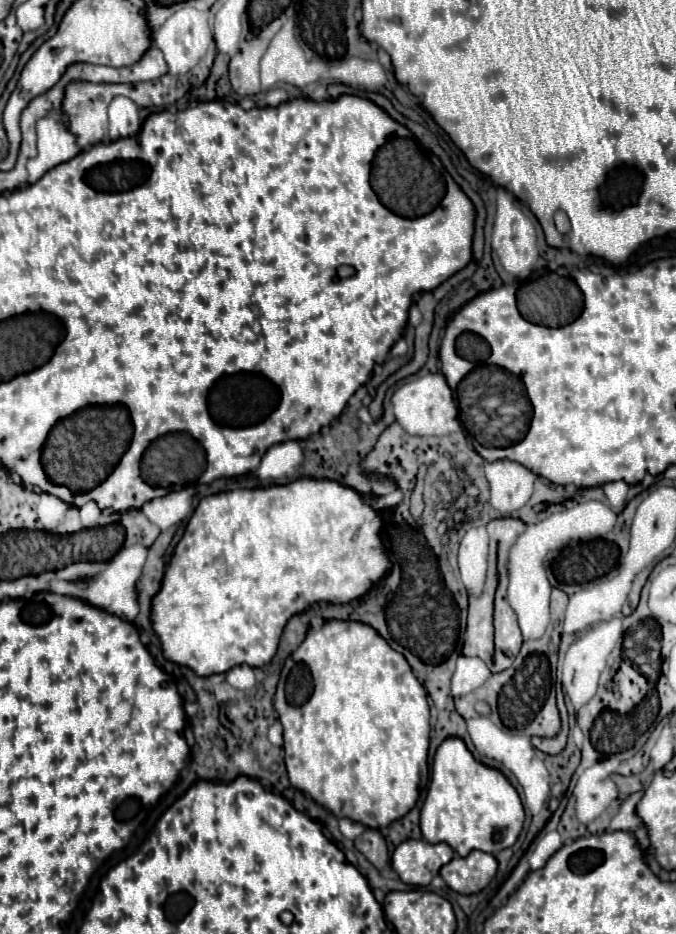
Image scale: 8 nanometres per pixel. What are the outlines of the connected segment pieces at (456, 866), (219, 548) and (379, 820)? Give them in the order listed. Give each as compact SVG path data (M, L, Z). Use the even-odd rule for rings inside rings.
M471 851L467 857L455 855L451 863L441 869L443 881L461 895L483 891L497 873L497 859L485 851Z
M301 477L301 479L295 479L287 485L271 485L271 487L257 487L257 489L235 489L235 491L217 493L217 495L201 499L193 517L187 523L183 539L177 543L177 547L173 551L173 557L171 557L171 561L167 565L167 571L165 571L165 577L163 577L163 587L155 595L153 607L151 607L153 629L161 639L165 657L173 663L191 667L197 675L203 675L203 677L213 675L213 673L225 673L231 667L241 665L241 663L247 663L251 667L267 665L277 651L283 627L287 625L287 621L293 615L303 613L309 605L321 603L321 601L335 603L335 605L351 603L353 599L359 599L361 595L371 591L371 587L377 581L381 581L383 575L387 575L387 571L391 571L391 557L385 551L381 533L383 533L383 515L379 511L375 511L365 501L363 493L355 491L349 485L341 485L339 481L333 481L333 479Z
M327 621L321 629L309 629L305 641L299 645L299 649L285 661L285 667L281 671L281 679L275 693L275 709L279 715L279 721L283 725L283 737L285 737L285 763L289 771L289 781L295 789L309 793L315 803L329 809L337 819L347 817L355 823L361 823L363 827L371 829L383 829L389 827L393 821L405 817L417 803L421 791L427 787L429 781L429 763L427 763L427 751L429 751L429 703L427 693L423 685L415 679L409 663L389 647L385 639L377 635L375 629L367 627L365 623L357 621Z

